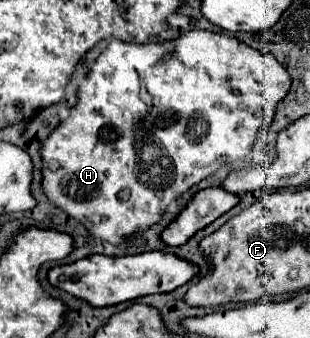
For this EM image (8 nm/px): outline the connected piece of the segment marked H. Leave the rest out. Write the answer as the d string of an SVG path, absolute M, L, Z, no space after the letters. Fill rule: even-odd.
M187 31L187 33L179 35L177 39L161 41L161 43L125 43L125 41L109 43L107 49L95 61L93 69L87 73L83 85L85 85L85 89L79 89L75 107L65 117L61 117L59 125L41 141L41 149L39 149L41 163L43 163L43 167L41 167L41 175L43 175L41 187L43 187L43 193L47 195L47 199L55 207L65 211L75 221L83 223L91 231L91 235L95 235L95 237L99 237L103 241L109 241L113 245L119 245L121 241L125 241L123 237L141 233L147 227L151 227L153 223L157 223L161 219L163 211L167 209L163 205L169 205L173 199L177 199L181 193L185 193L191 185L195 185L201 179L215 173L221 165L227 163L231 167L241 167L241 163L253 161L251 145L253 145L259 129L263 125L271 123L277 103L289 91L291 77L277 63L277 59L273 55L251 49L245 43L239 43L235 37L231 37L227 33ZM123 189L129 189L129 199L127 201L119 201L119 191L123 191Z

